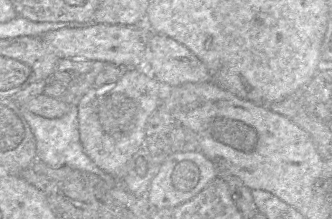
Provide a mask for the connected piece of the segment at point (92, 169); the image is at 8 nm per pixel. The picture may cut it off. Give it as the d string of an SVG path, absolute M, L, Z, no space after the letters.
M74 103L71 110L60 118L48 119L36 115L21 106L22 114L29 124L36 140L37 160L53 168L69 167L79 171L92 173L106 182L109 188L121 185L114 177L105 173L86 155L80 142L78 126L78 110Z

